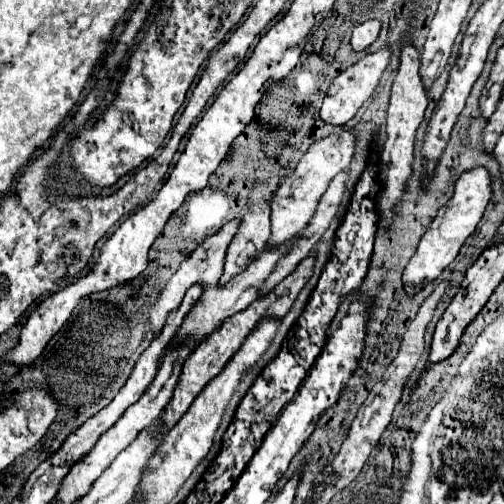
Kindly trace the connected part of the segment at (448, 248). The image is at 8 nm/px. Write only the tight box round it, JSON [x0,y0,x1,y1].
[402,168,492,290]

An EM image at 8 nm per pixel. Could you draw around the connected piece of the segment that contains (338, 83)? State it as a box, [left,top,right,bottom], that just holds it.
[320,50,390,126]

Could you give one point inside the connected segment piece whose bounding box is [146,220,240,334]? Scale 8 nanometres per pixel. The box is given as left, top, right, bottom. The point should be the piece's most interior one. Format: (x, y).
(204, 266)

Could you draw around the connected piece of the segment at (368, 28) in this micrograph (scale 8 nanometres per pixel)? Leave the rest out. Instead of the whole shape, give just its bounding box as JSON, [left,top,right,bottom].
[352,20,380,52]

